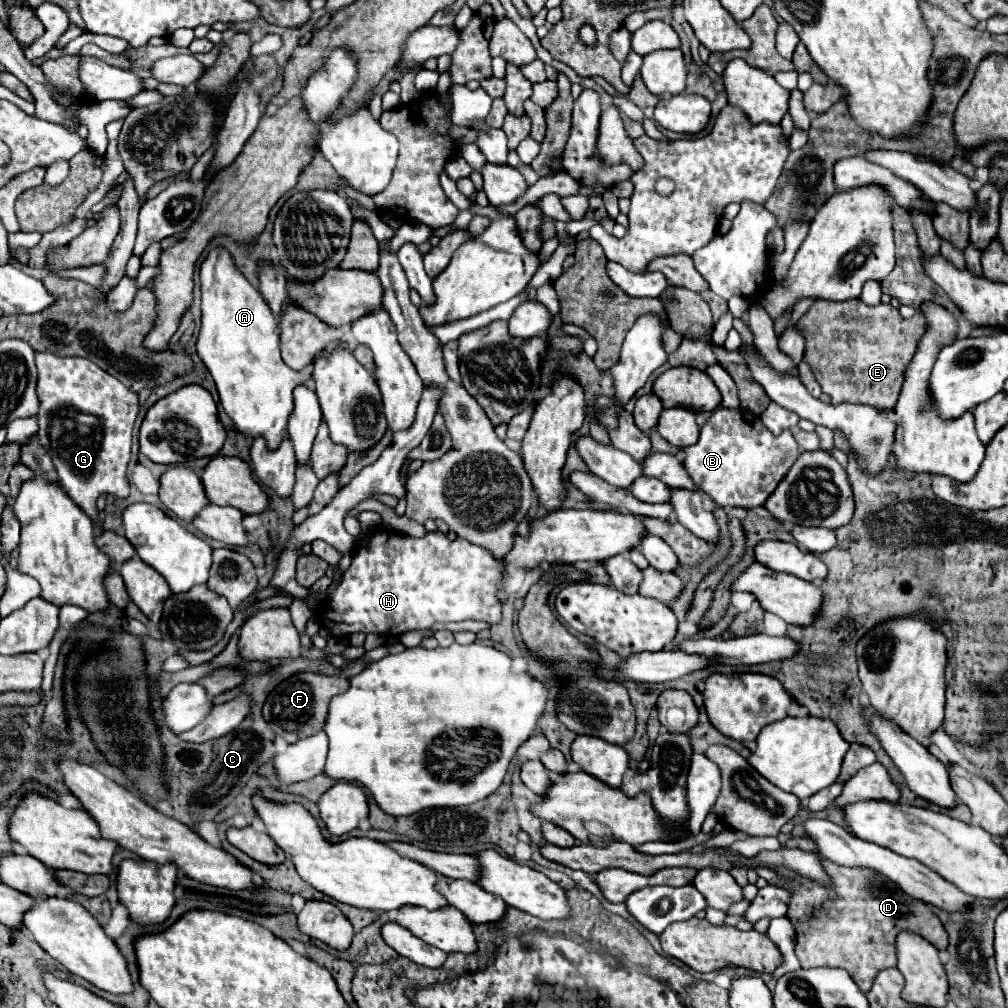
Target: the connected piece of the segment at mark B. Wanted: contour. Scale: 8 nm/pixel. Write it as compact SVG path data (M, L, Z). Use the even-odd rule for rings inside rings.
M718 407L702 425L698 443L684 447L682 465L696 487L710 495L716 505L754 509L766 503L798 455L800 447L790 431L774 435L752 413Z

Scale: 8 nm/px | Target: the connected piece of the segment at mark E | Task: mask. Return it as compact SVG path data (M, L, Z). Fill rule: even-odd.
M818 299L802 315L798 327L806 337L804 359L810 363L822 391L830 395L832 405L862 403L878 411L892 411L898 401L904 365L912 357L926 323L920 313L904 319L890 303L868 307L860 299Z

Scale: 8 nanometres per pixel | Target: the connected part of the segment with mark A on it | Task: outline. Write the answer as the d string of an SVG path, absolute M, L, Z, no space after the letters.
M212 249L208 253L208 257L200 265L200 283L202 283L202 327L200 327L200 335L196 343L198 357L208 367L210 375L214 377L222 407L234 421L236 429L250 437L262 435L268 447L276 449L280 441L284 439L288 415L294 407L292 389L298 383L304 383L311 378L312 364L300 373L300 371L290 369L282 361L280 347L278 347L278 321L272 309L268 307L268 303L264 301L264 297L260 295L260 291L236 267L228 249Z

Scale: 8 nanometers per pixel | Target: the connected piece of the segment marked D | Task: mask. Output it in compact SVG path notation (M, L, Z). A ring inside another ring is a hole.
M824 859L824 867L834 881L834 889L802 879L786 867L774 867L778 875L792 877L794 883L772 881L792 891L788 919L796 929L796 957L804 969L810 967L842 967L854 977L856 985L866 993L876 973L896 965L896 937L902 931L918 933L936 949L948 949L948 933L940 919L930 911L928 903L908 897L900 887L884 881L870 869L848 869L832 865Z

